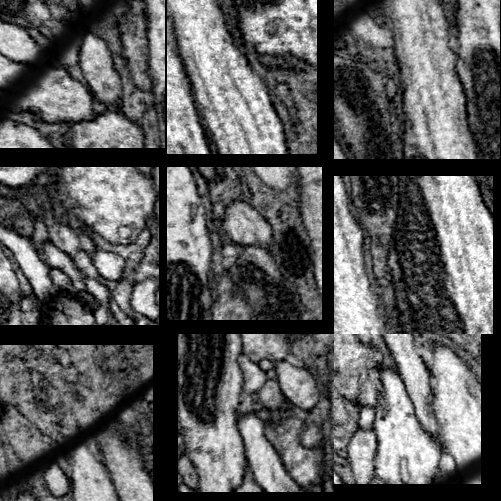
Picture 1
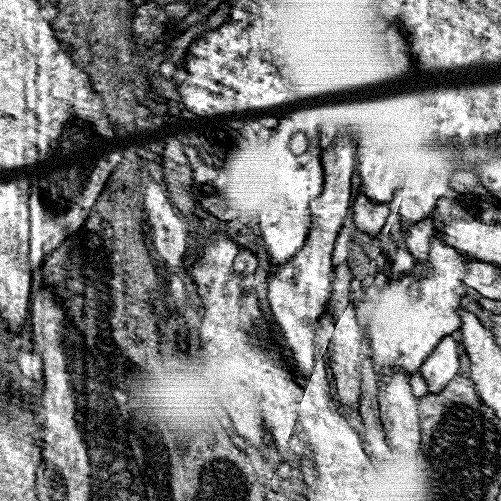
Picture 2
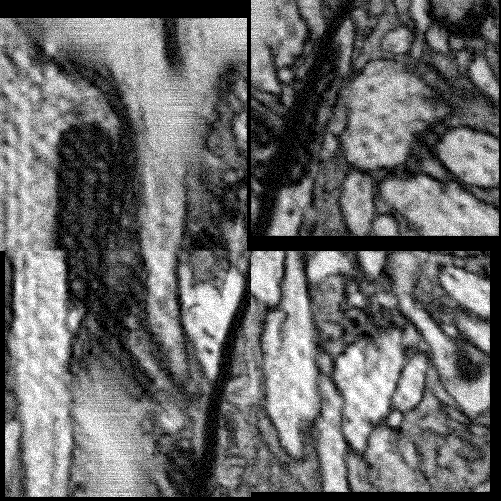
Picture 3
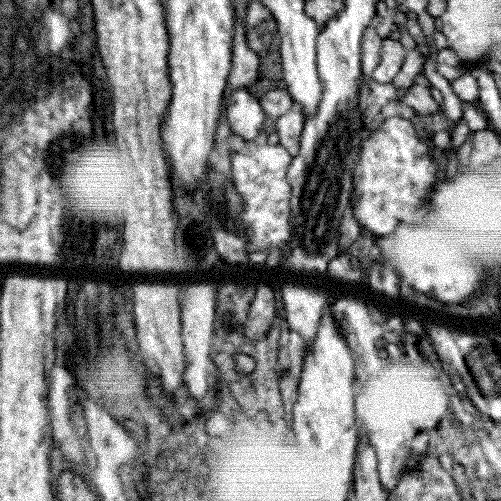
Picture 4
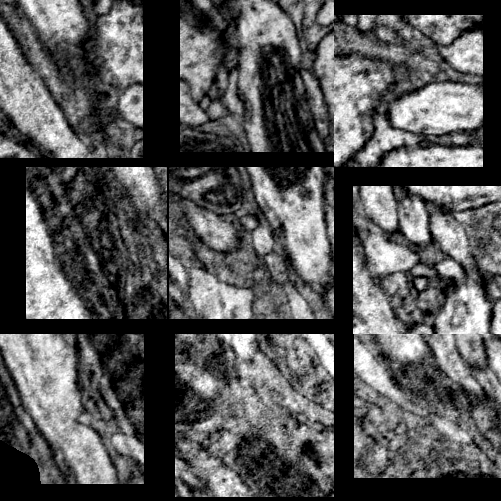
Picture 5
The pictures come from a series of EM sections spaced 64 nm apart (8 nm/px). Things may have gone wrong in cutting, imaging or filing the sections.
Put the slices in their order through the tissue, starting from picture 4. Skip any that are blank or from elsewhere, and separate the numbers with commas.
4, 1, 3, 5, 2

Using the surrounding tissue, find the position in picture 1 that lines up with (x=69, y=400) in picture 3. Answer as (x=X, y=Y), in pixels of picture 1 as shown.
(x=397, y=48)

